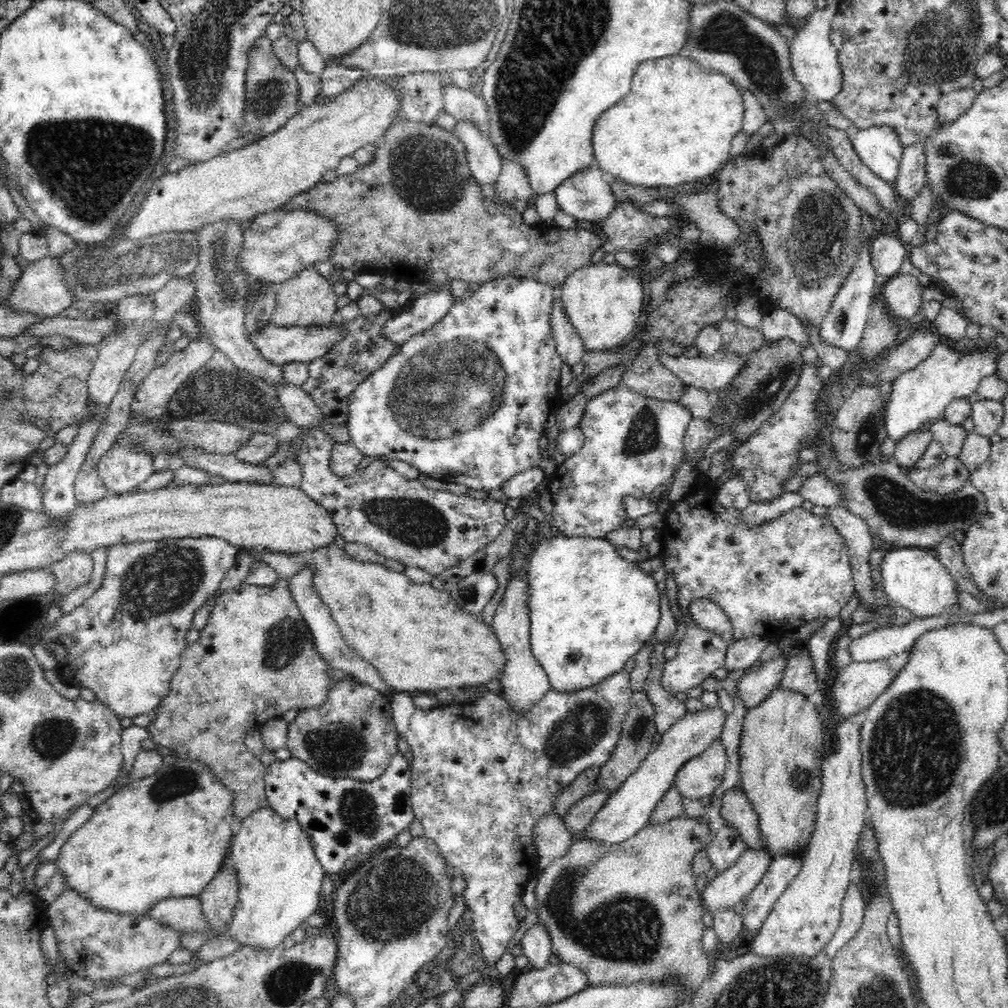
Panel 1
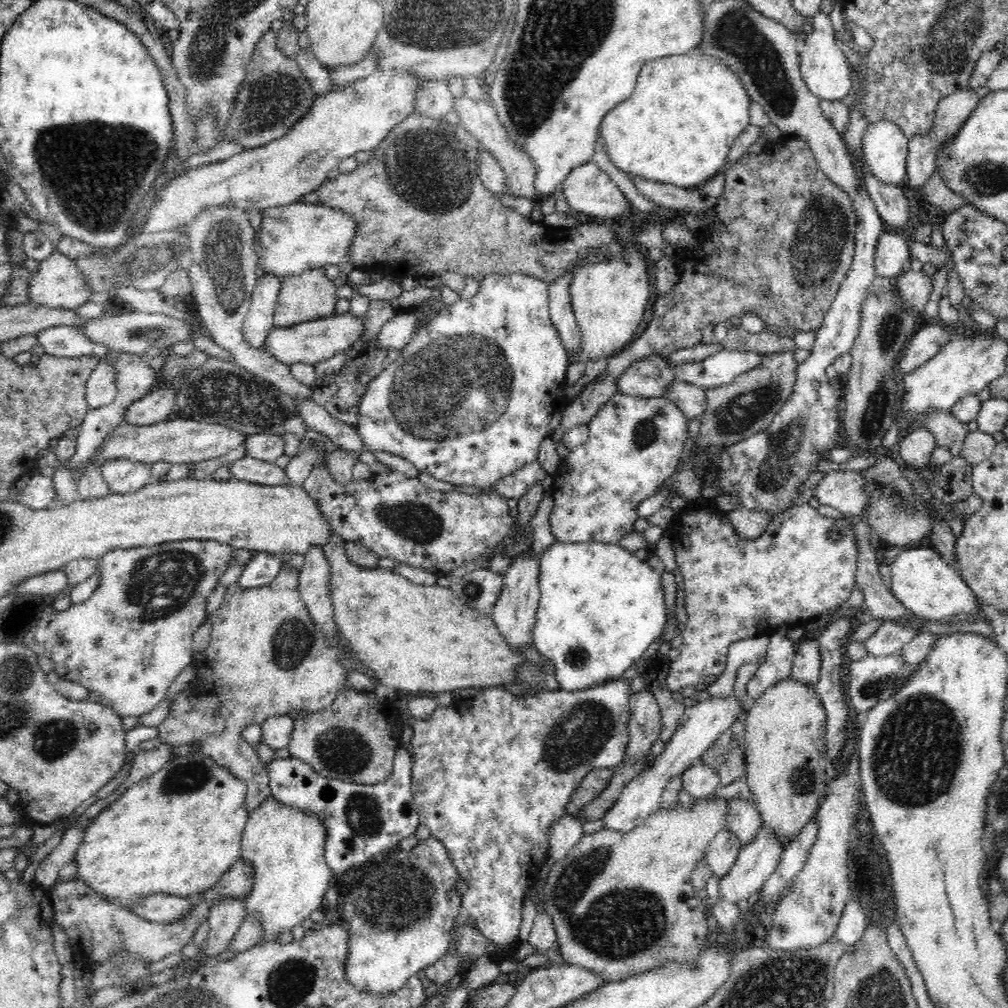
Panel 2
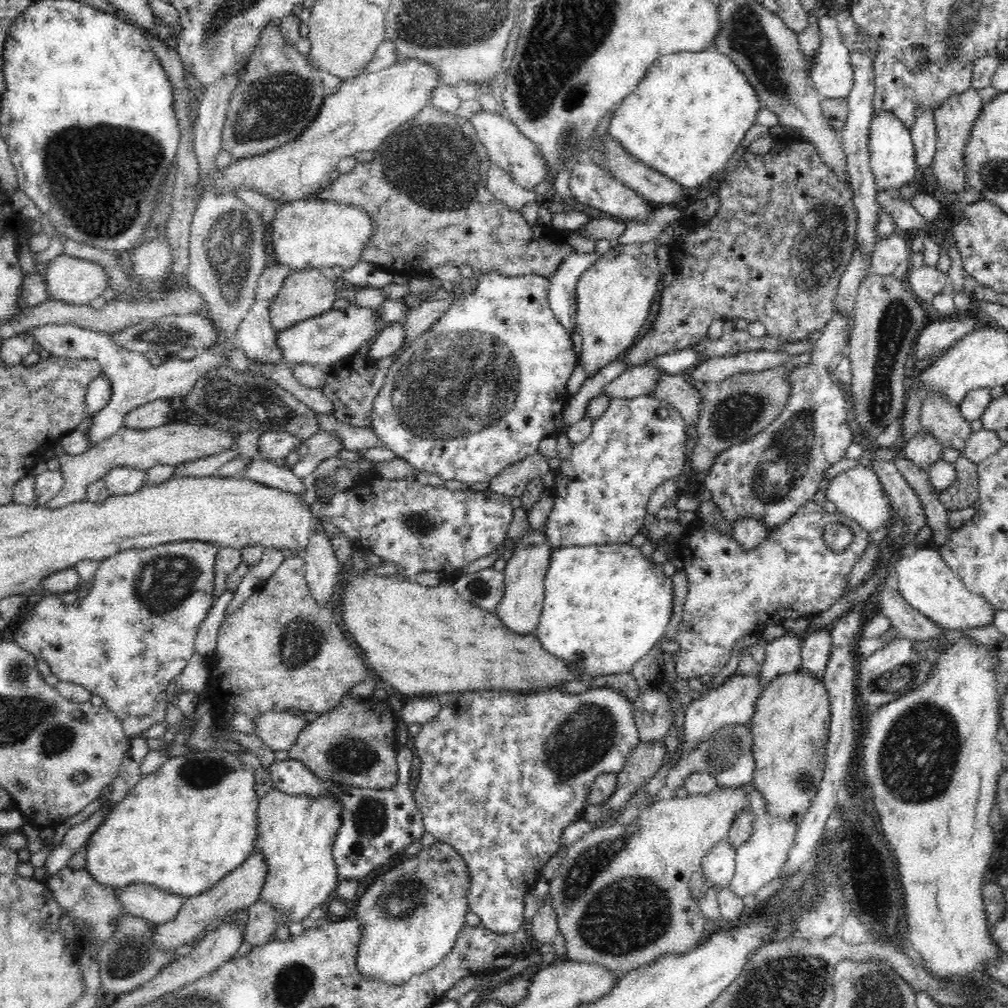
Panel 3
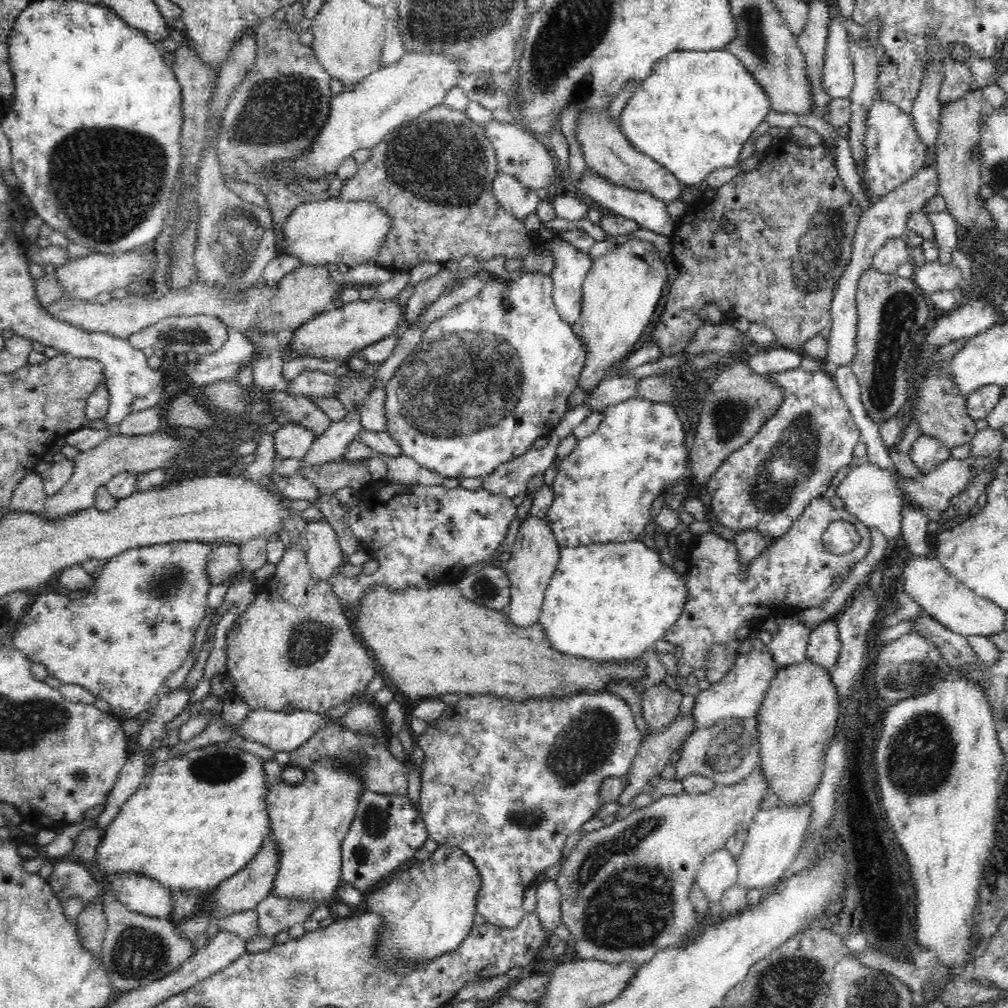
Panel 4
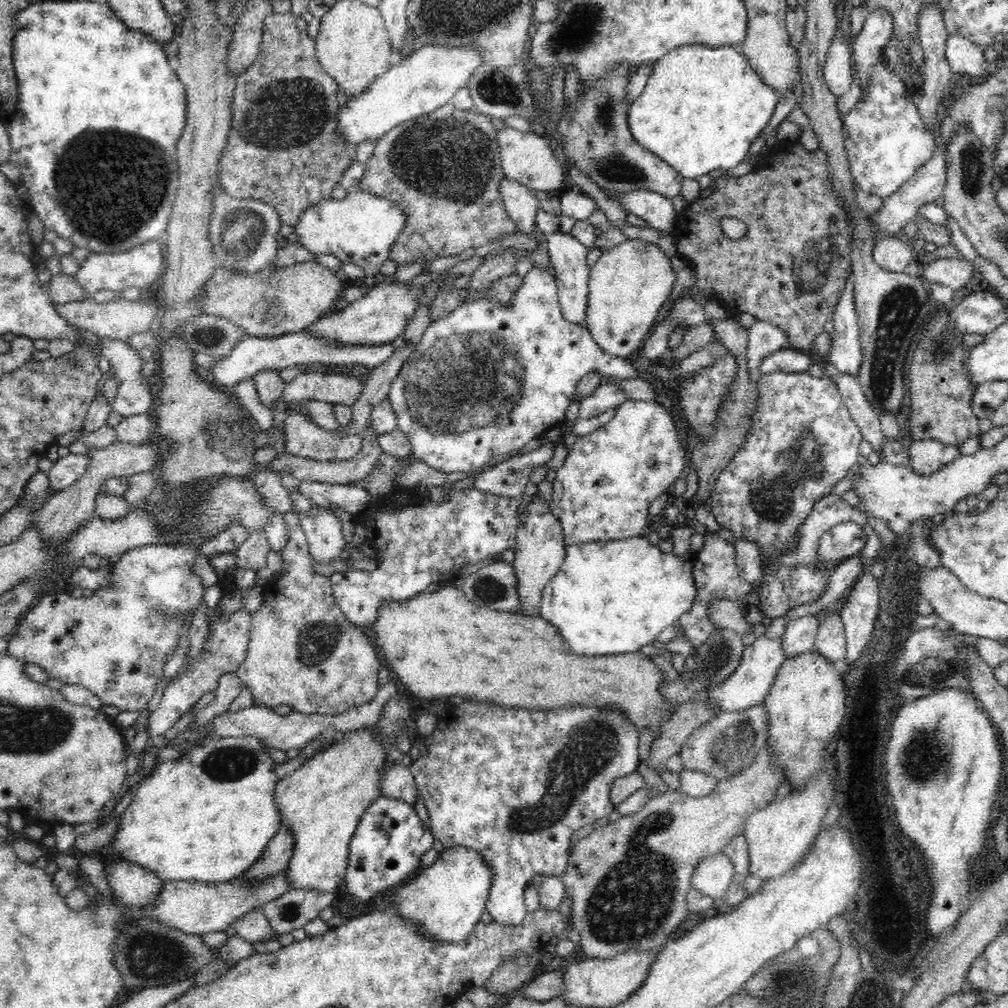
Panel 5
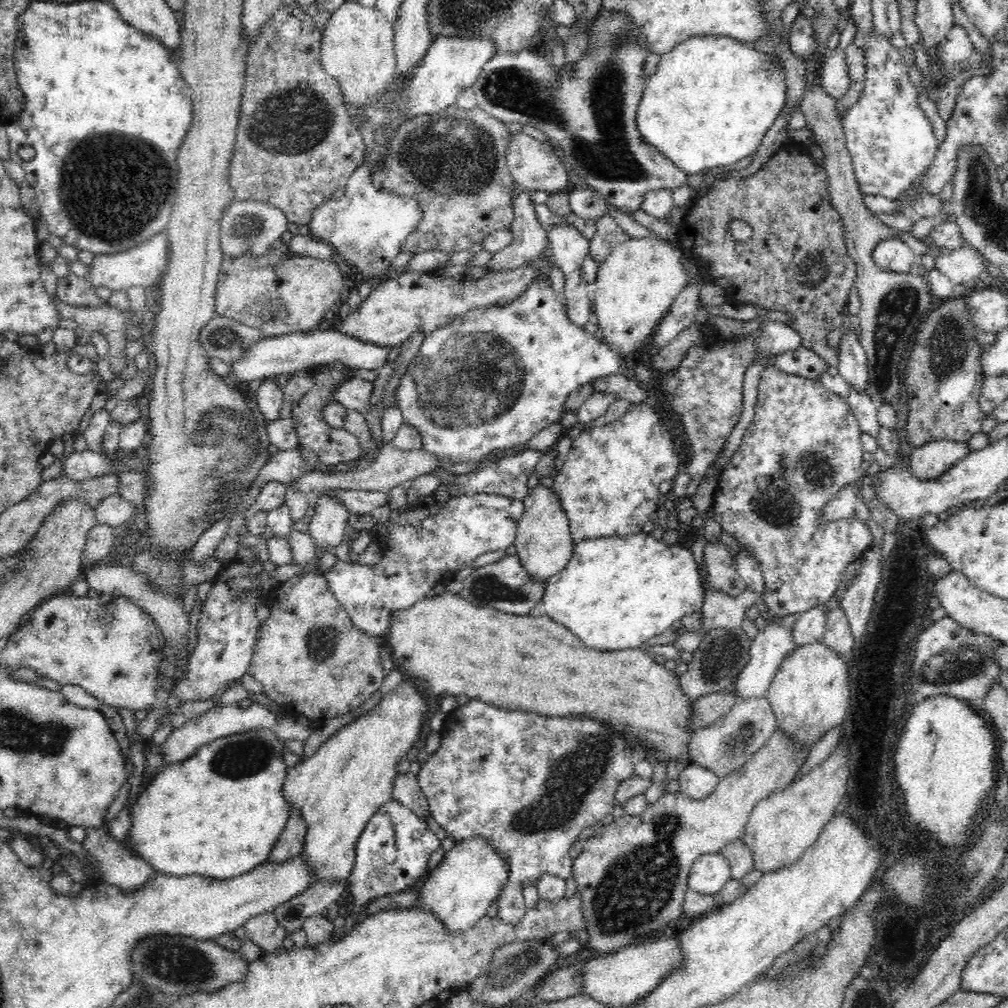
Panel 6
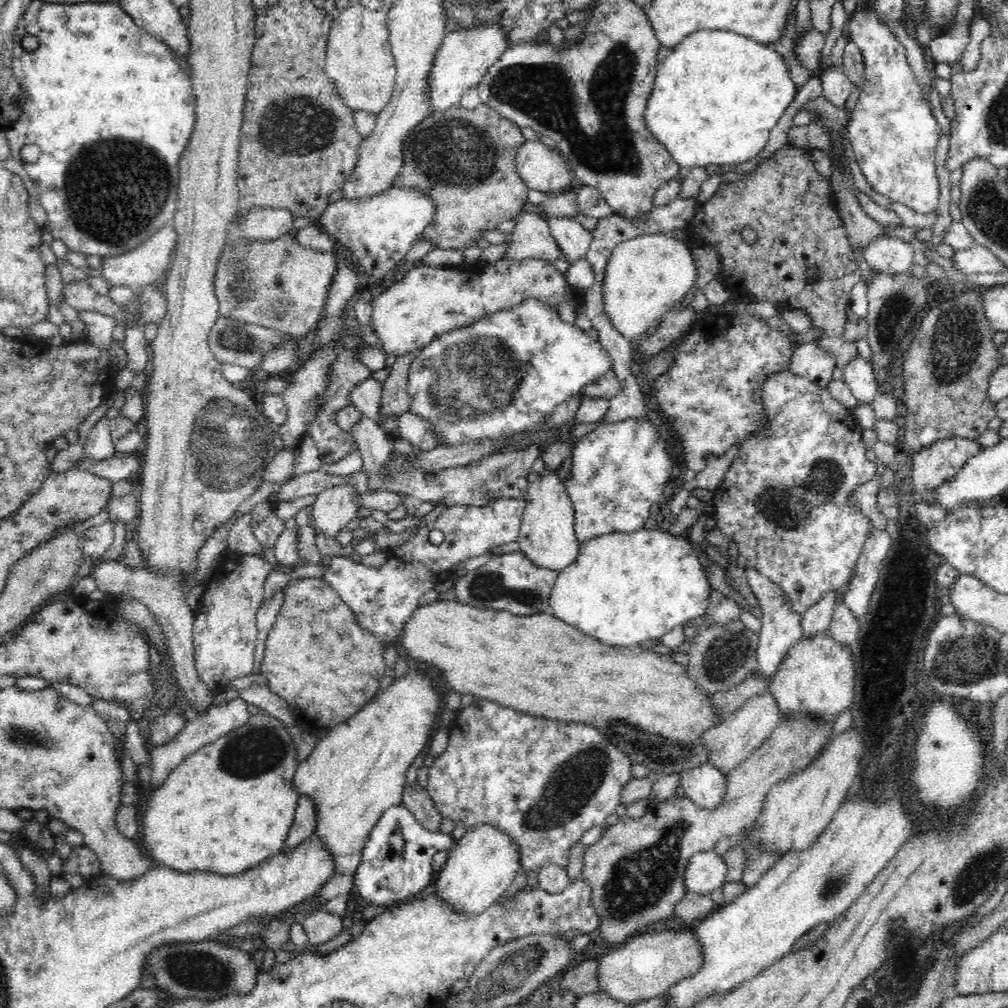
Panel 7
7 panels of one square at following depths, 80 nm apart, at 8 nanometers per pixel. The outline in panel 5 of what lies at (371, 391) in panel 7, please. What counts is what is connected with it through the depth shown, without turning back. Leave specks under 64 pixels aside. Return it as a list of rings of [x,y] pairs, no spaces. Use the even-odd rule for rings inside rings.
[[[313,369],[308,372],[302,372],[296,375],[291,382],[285,386],[283,395],[279,400],[279,406],[281,407],[274,413],[273,425],[271,425],[271,428],[277,428],[280,431],[282,430],[283,424],[288,416],[287,408],[294,401],[317,400],[351,407],[360,396],[364,387],[364,383],[358,381],[358,379],[354,379],[354,377],[327,372],[322,369]]]

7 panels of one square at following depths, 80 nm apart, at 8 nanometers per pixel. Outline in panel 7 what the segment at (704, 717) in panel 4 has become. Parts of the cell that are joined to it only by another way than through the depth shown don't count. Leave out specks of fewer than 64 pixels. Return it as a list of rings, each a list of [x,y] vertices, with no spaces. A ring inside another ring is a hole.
[[[746,567],[744,574],[763,612],[760,619],[761,629],[759,631],[758,646],[755,650],[758,656],[758,666],[754,668],[754,673],[751,674],[752,677],[762,675],[762,677],[773,678],[780,664],[786,659],[790,649],[803,639],[801,629],[802,613],[792,610],[789,602],[787,602],[787,596],[783,596],[783,592],[774,584],[774,581],[762,576],[756,568]]]

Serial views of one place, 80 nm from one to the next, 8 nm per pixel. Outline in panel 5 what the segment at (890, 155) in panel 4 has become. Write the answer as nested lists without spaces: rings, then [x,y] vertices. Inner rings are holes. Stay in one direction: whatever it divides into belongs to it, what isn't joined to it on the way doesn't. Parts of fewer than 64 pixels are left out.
[[[884,49],[880,50],[863,94],[862,102],[842,118],[849,132],[845,148],[857,186],[864,193],[884,199],[913,178],[914,173],[934,156],[936,133],[926,128],[913,103],[912,91],[907,90],[900,75],[888,65]]]

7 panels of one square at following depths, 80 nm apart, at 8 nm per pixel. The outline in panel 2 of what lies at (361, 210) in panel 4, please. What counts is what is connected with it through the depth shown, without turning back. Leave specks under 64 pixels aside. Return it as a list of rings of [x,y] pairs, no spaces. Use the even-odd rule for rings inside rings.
[[[306,202],[270,208],[262,214],[262,226],[255,232],[256,255],[260,261],[261,274],[275,274],[283,280],[328,264],[338,266],[347,276],[355,269],[350,263],[350,246],[356,238],[358,223],[350,215]]]

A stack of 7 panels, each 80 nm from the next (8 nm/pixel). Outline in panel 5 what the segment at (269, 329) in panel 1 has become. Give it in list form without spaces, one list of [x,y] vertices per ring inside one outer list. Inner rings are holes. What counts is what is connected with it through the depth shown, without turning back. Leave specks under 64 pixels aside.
[[[386,279],[344,309],[333,309],[318,318],[302,333],[308,333],[316,338],[325,338],[328,342],[339,342],[344,346],[372,346],[393,342],[405,332],[412,316],[418,314],[416,310],[419,309],[417,302],[421,289],[410,289],[410,283],[395,285],[391,279]]]

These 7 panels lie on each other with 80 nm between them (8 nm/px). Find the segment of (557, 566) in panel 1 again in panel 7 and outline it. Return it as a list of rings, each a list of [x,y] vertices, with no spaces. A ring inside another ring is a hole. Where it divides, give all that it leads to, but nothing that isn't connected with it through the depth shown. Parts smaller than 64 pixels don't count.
[[[640,529],[634,532],[626,533],[612,533],[605,534],[601,537],[591,538],[590,540],[580,543],[578,556],[575,558],[570,566],[563,568],[559,571],[558,576],[555,578],[554,586],[552,587],[550,598],[548,599],[548,606],[550,612],[560,620],[563,620],[566,624],[583,631],[588,636],[594,636],[596,640],[604,642],[604,644],[610,644],[610,646],[634,646],[639,645],[646,640],[654,639],[669,639],[671,640],[674,635],[682,628],[683,624],[686,624],[688,620],[694,620],[702,616],[708,608],[710,598],[710,581],[706,576],[706,573],[702,570],[701,561],[695,551],[692,543],[688,540],[684,534],[674,535],[668,531],[661,531],[657,529]]]

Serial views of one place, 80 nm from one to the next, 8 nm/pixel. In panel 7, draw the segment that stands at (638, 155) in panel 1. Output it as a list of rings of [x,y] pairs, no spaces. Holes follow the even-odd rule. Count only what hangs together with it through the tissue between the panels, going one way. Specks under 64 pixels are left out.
[[[702,30],[700,32],[690,34],[682,42],[679,42],[672,48],[672,53],[662,60],[657,66],[657,73],[654,77],[653,87],[646,101],[645,123],[646,128],[654,135],[654,138],[666,147],[671,157],[681,166],[683,171],[692,168],[714,167],[717,168],[724,164],[739,164],[748,162],[752,158],[756,158],[758,153],[764,148],[772,126],[776,126],[780,116],[784,114],[790,102],[797,95],[796,85],[790,77],[790,72],[782,55],[774,51],[774,47],[769,44],[756,42],[751,38],[740,36],[734,32],[727,30]]]

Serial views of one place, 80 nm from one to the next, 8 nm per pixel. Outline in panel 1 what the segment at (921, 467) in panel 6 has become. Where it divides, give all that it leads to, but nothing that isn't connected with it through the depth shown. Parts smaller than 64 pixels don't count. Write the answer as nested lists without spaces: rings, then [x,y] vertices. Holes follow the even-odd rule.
[[[928,427],[908,434],[896,443],[895,453],[893,454],[894,460],[896,460],[898,466],[905,470],[914,468],[932,440],[933,434]]]

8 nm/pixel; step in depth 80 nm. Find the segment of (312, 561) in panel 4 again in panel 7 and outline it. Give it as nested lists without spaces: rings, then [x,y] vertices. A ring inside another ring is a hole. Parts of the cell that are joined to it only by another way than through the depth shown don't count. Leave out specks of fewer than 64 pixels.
[[[351,484],[326,488],[317,495],[312,505],[312,525],[317,534],[334,538],[346,528],[346,524],[356,517],[358,506],[354,504],[354,495],[358,495]]]

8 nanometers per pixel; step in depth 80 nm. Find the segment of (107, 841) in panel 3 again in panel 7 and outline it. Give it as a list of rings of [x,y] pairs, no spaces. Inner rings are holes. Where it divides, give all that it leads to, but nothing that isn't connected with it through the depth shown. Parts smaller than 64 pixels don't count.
[[[255,711],[255,714],[252,715],[251,720],[245,726],[240,726],[237,730],[231,731],[210,745],[201,746],[194,754],[190,754],[190,756],[184,758],[175,770],[170,771],[170,774],[164,779],[164,782],[158,788],[155,788],[156,790],[152,791],[148,789],[146,798],[141,800],[139,811],[142,812],[142,819],[140,819],[140,824],[142,824],[143,828],[143,836],[140,838],[142,850],[150,852],[151,858],[156,860],[158,864],[167,866],[178,872],[198,870],[202,872],[213,872],[214,874],[223,874],[224,876],[246,872],[246,870],[258,866],[258,864],[267,858],[282,852],[300,800],[300,795],[294,791],[293,787],[294,771],[299,765],[299,762],[298,759],[295,759],[295,742],[287,729],[288,726],[284,725],[278,718],[274,718],[271,714]]]

